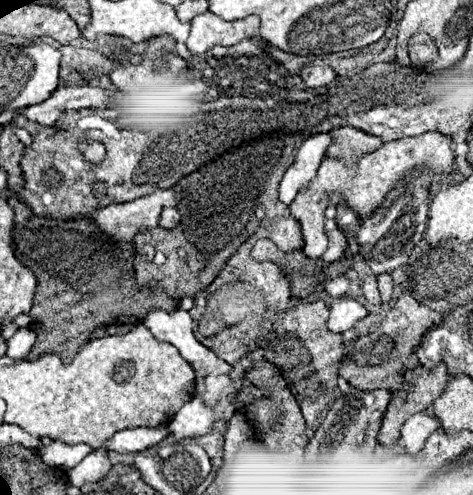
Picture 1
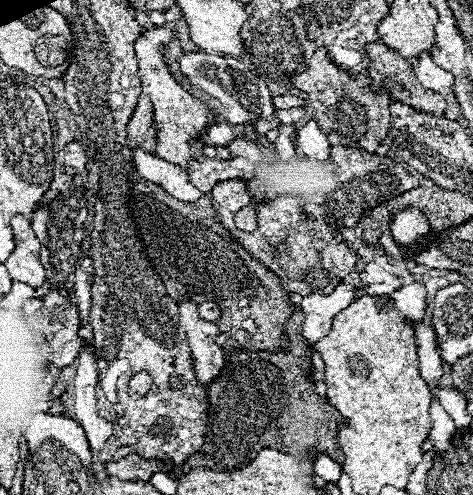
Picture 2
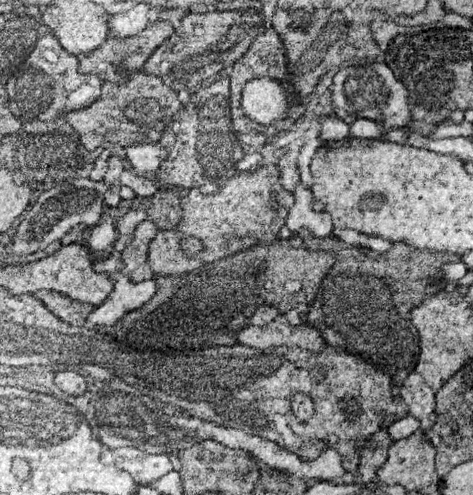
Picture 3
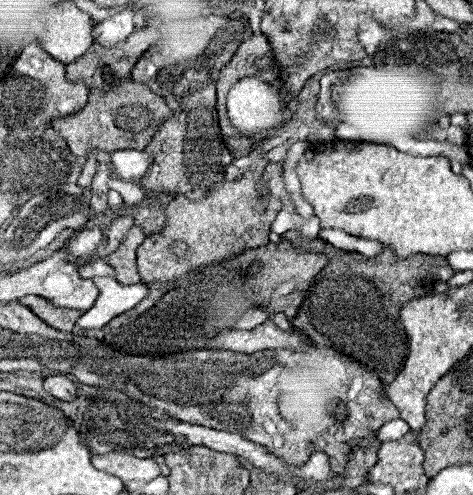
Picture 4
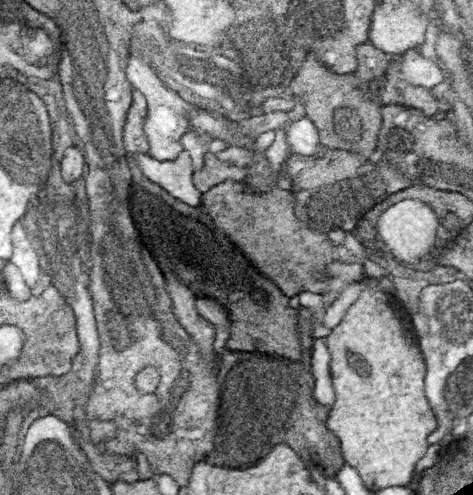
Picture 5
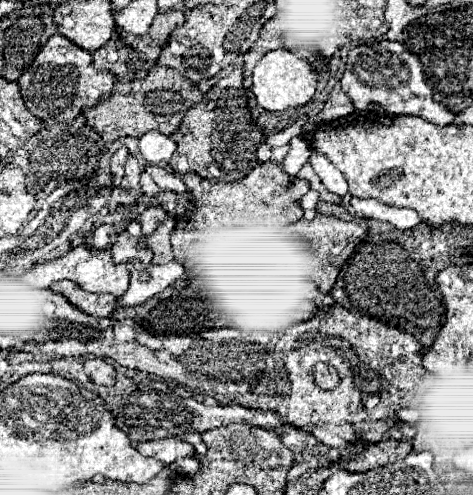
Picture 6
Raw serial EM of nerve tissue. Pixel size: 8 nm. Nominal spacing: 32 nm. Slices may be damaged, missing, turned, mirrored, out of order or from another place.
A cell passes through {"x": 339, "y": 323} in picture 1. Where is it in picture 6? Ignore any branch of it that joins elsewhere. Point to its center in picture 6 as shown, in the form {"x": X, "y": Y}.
{"x": 156, "y": 149}

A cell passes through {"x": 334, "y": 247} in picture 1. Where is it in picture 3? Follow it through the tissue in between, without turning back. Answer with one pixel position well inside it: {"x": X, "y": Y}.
{"x": 126, "y": 226}

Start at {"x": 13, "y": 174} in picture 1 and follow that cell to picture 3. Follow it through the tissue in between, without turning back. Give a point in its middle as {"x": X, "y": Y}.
{"x": 376, "y": 451}

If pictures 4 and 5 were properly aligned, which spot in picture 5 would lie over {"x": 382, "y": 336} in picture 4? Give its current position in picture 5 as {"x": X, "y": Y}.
{"x": 248, "y": 438}

